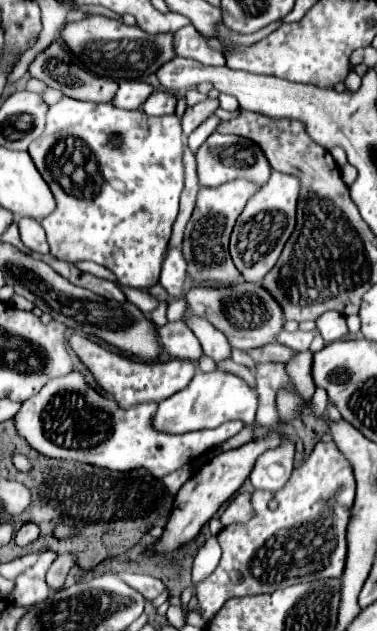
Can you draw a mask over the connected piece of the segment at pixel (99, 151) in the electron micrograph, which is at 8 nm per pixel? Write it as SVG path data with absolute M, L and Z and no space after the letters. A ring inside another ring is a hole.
M64 97L48 111L48 123L28 153L56 197L56 211L42 219L50 253L56 259L78 263L94 261L108 267L122 285L148 289L158 283L178 199L184 187L184 135L176 115L148 117L144 111L118 109L112 103L88 103Z

